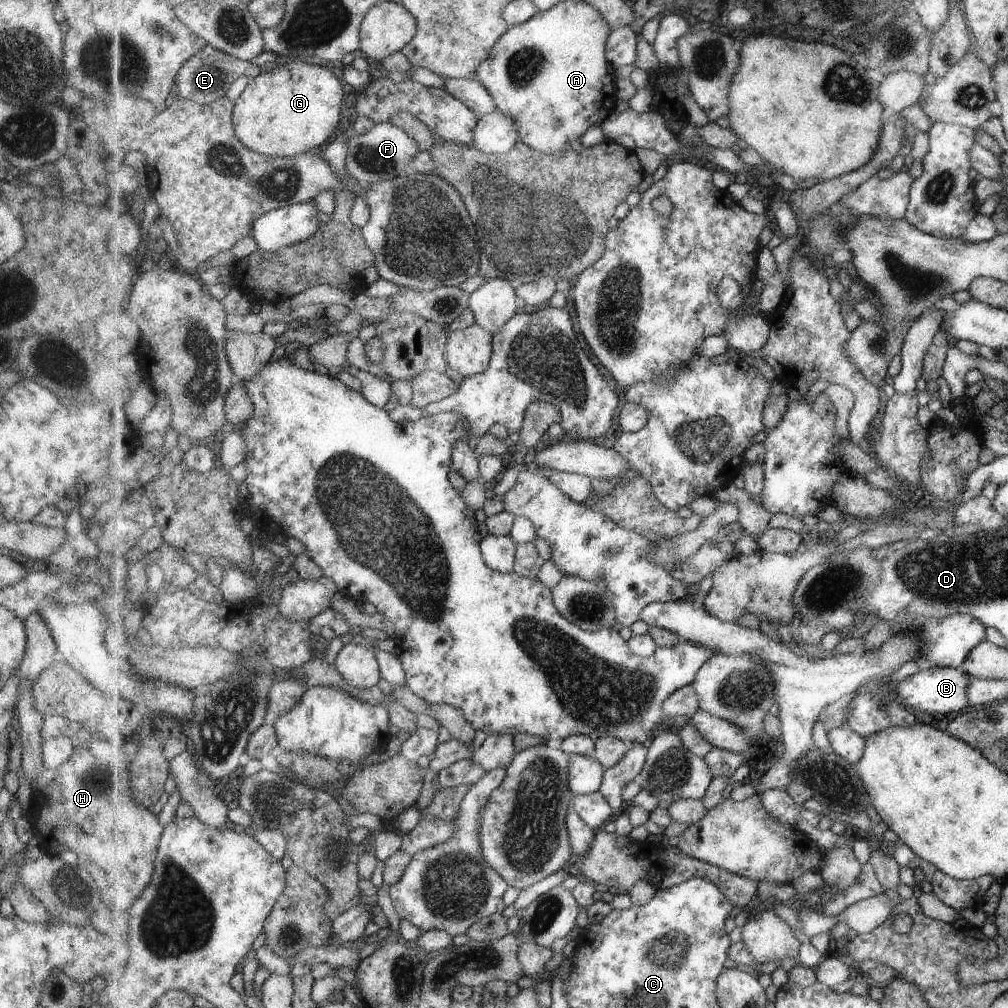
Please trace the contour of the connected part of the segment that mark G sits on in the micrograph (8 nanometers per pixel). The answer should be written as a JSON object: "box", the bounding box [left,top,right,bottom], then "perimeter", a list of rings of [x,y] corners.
{"box":[233,61,343,158],"perimeter":[[[302,61],[293,62],[290,66],[277,64],[274,69],[248,81],[244,91],[235,100],[233,126],[237,138],[249,150],[275,158],[291,158],[297,154],[309,153],[331,140],[331,136],[335,136],[335,130],[339,128],[339,122],[343,118],[343,100],[343,82],[333,74],[333,70]]]}

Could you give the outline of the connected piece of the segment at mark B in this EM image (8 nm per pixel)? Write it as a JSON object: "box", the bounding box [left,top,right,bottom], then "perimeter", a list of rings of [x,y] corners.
{"box":[897,667,972,714],"perimeter":[[[933,667],[922,670],[899,682],[897,694],[902,698],[906,707],[918,714],[922,712],[929,714],[953,714],[953,712],[961,712],[961,710],[971,706],[968,692],[971,681],[972,677],[961,667]]]}

